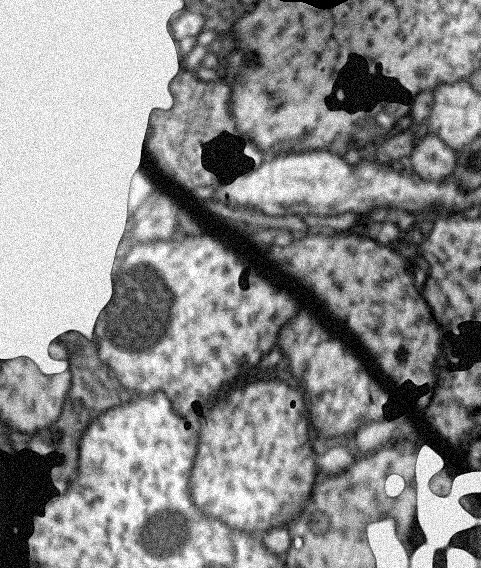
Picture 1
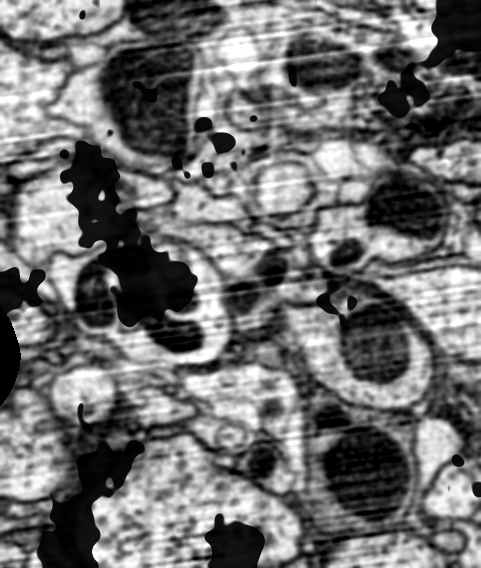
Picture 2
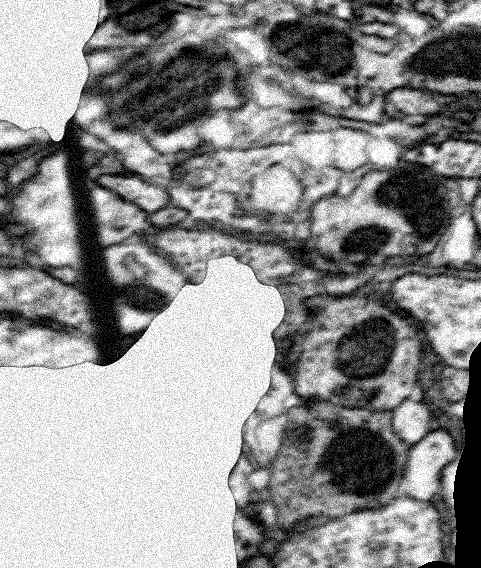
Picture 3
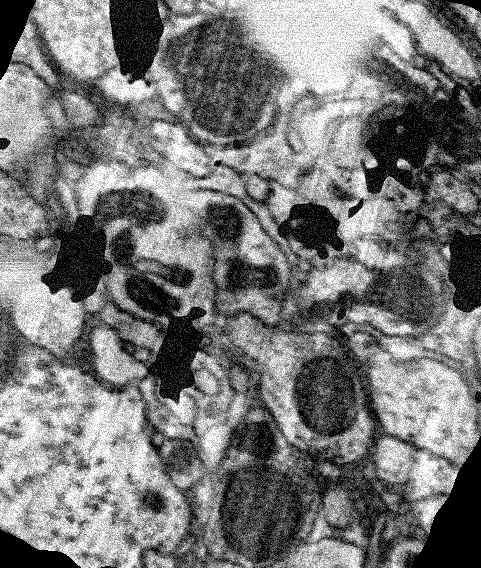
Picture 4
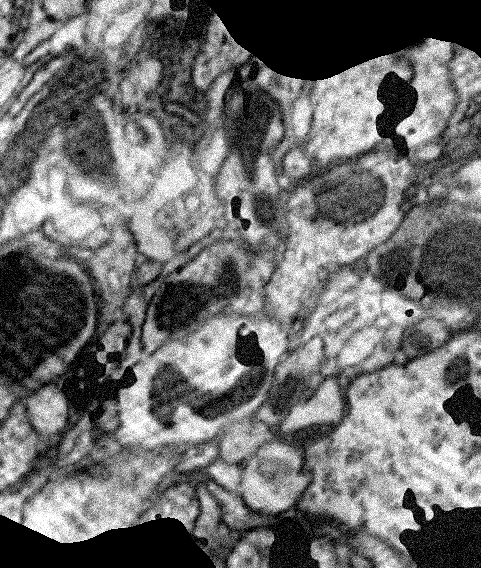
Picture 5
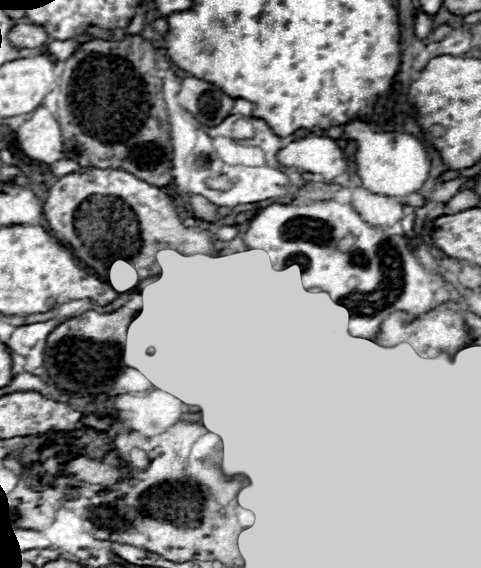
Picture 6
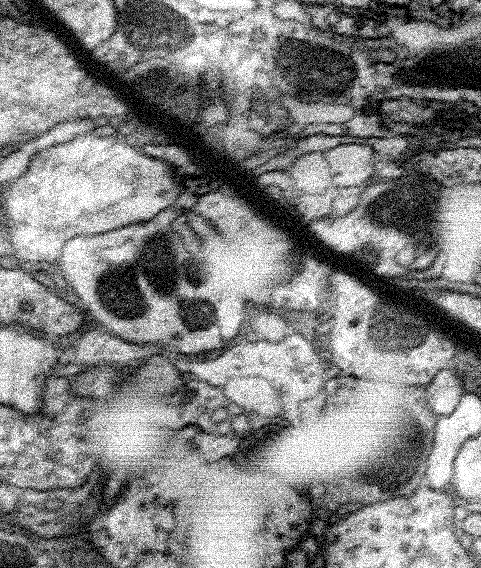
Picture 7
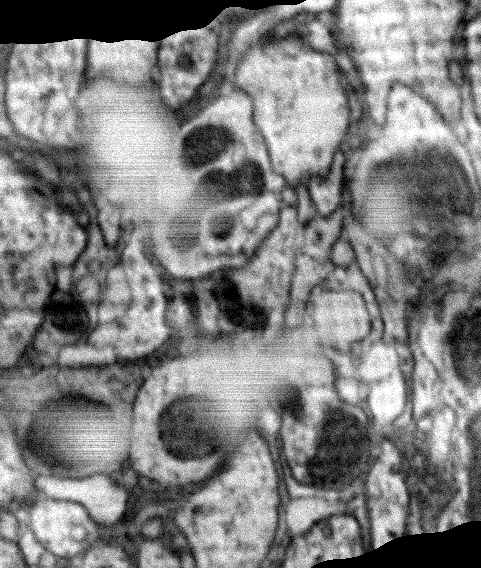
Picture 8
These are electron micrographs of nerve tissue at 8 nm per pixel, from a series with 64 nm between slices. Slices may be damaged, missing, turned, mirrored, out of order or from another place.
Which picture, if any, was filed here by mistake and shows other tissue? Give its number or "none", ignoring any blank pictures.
1

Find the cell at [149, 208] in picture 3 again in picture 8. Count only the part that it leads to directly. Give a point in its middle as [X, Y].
[326, 194]

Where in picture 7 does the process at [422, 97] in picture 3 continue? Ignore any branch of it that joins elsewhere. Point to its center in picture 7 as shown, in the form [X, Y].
[405, 112]

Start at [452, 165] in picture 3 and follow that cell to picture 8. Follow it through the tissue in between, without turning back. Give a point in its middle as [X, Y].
[386, 498]

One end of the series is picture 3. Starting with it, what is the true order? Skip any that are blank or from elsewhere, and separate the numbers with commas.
3, 7, 8, 2, 6, 4, 5

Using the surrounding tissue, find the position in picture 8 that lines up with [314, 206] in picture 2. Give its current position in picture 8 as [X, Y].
[325, 349]

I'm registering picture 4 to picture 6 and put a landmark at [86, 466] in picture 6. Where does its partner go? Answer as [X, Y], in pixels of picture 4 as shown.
[465, 202]

